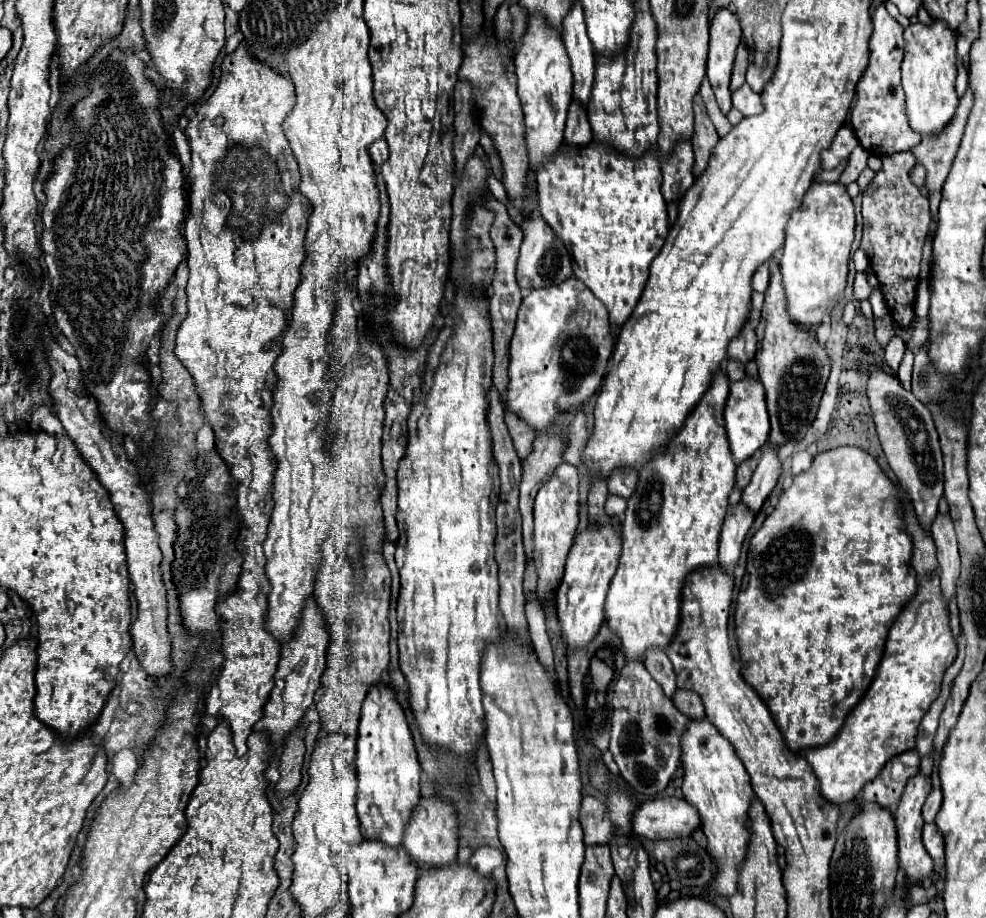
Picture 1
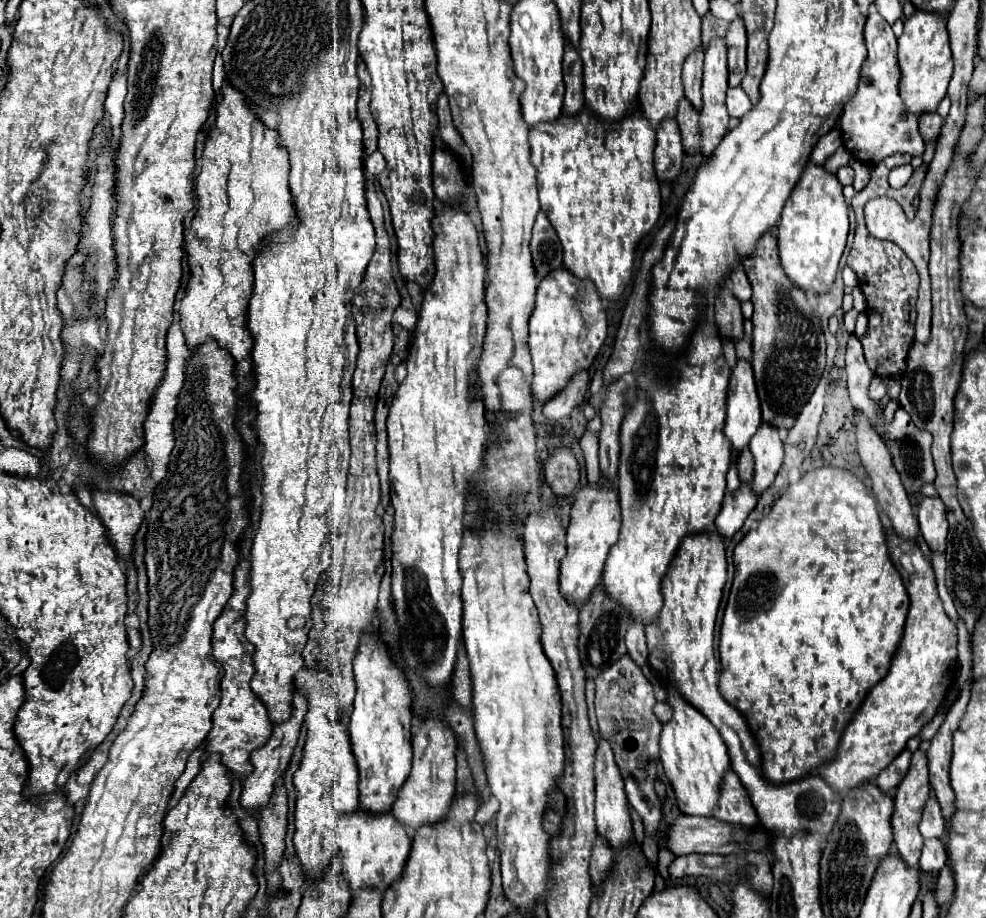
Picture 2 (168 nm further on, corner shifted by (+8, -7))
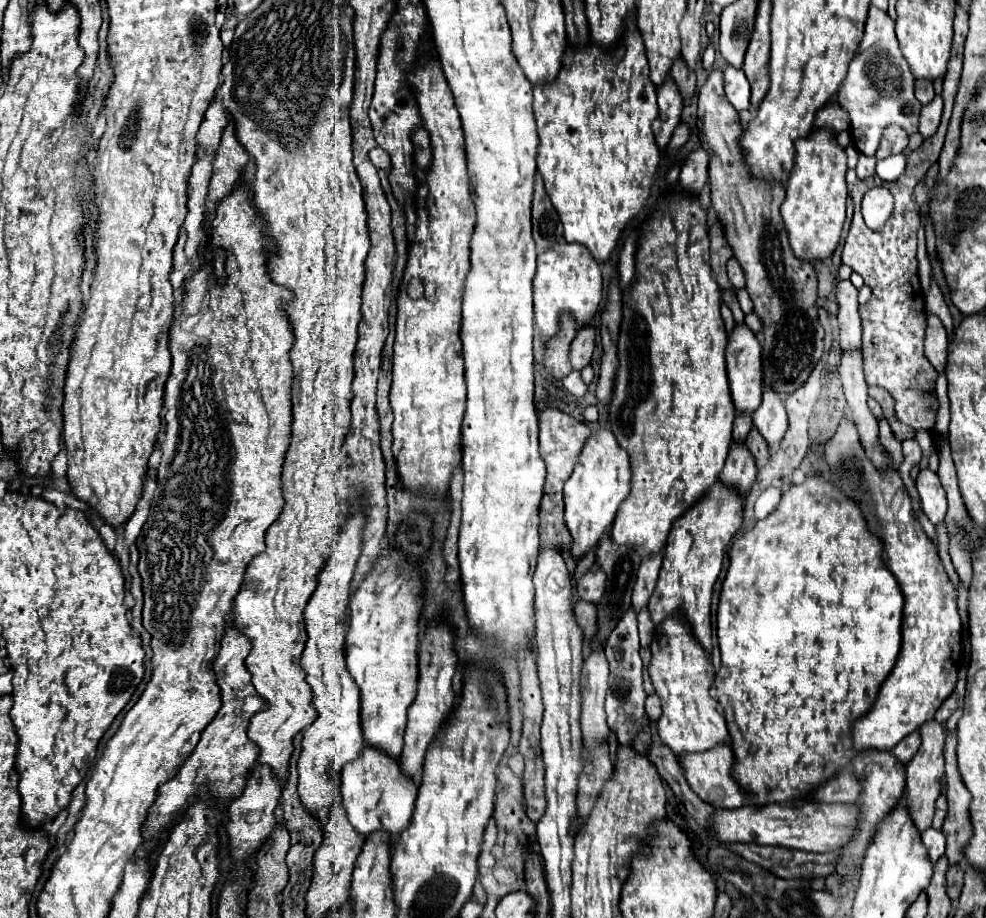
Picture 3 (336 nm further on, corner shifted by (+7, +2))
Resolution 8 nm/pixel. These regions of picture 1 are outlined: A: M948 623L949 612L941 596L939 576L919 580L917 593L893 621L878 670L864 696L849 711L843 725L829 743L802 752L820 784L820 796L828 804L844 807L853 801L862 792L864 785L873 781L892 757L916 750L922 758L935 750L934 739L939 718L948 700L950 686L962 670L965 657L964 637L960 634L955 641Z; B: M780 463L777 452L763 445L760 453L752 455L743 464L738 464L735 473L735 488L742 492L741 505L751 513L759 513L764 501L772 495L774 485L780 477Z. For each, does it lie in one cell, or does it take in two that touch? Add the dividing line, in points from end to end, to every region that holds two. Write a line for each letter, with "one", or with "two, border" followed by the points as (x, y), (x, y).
A: two, border (956, 641), (956, 657), (945, 670), (940, 690), (917, 727), (915, 749)
B: two, border (760, 453), (757, 464), (742, 491)

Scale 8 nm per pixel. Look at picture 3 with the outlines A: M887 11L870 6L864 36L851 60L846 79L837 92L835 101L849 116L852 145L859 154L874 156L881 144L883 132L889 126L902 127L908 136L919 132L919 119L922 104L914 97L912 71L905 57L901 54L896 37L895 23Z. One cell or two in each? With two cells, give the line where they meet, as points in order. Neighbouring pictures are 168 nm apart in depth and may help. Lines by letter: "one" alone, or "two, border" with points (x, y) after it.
A: one

